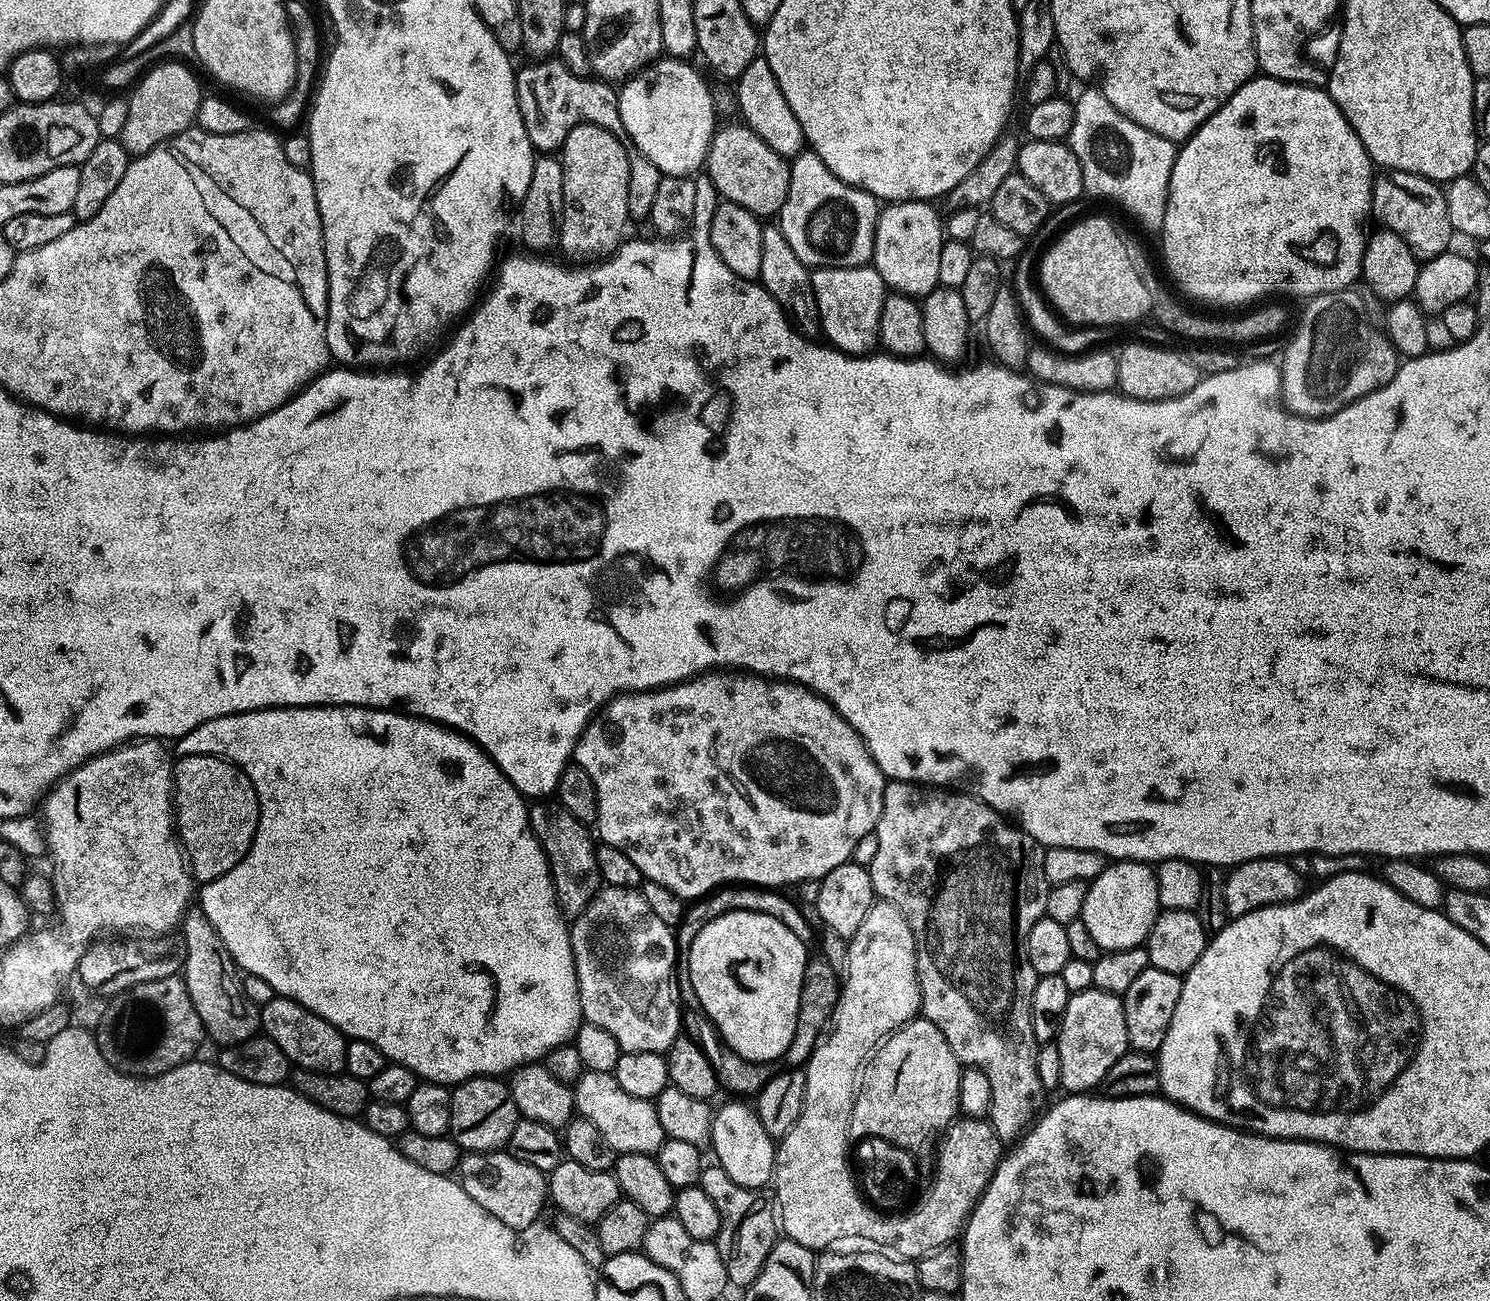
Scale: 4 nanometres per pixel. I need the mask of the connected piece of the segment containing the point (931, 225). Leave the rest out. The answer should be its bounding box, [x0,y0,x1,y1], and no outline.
[871,200,946,298]

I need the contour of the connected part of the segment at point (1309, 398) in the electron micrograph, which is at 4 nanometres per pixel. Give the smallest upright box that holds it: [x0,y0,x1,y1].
[1279,290,1398,418]

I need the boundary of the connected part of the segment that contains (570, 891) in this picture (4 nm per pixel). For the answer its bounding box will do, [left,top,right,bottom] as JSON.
[528,802,602,918]

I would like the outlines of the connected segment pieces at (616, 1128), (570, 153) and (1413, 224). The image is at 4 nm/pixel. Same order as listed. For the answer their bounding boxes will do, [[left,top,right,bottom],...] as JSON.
[[574,1072,665,1154],[558,124,630,262],[1371,171,1454,261]]

